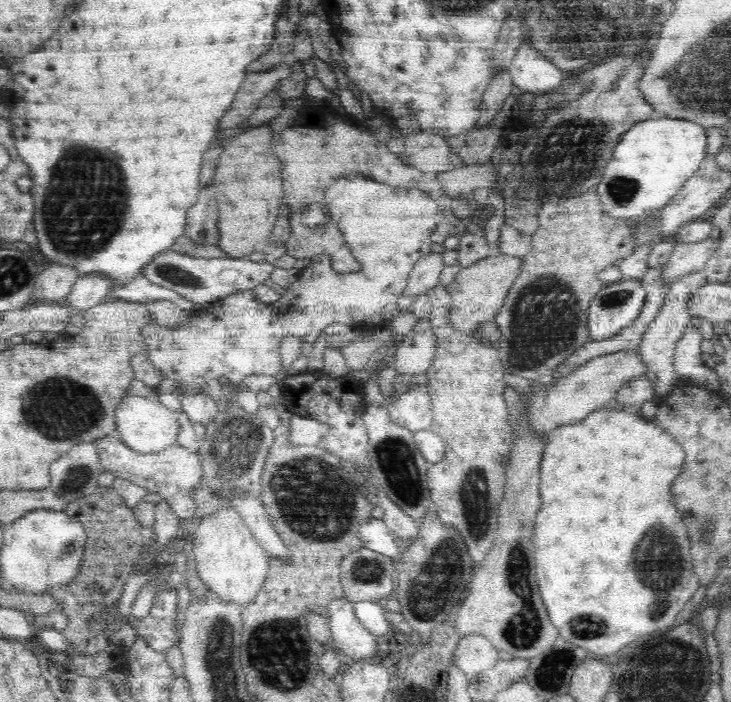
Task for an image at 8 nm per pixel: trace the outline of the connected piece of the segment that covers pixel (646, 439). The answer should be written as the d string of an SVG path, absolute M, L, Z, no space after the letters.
M613 405L602 406L590 412L584 420L574 424L564 424L553 430L546 443L540 471L540 498L542 506L534 517L533 547L535 548L535 577L540 596L552 624L558 629L559 636L566 642L587 650L590 656L610 660L614 652L622 648L622 642L646 636L660 628L670 628L676 622L676 614L688 604L692 594L698 590L698 577L693 571L690 560L690 540L682 524L680 514L674 508L670 484L682 472L684 449L665 430L654 428L651 420L641 417L636 410L617 410Z

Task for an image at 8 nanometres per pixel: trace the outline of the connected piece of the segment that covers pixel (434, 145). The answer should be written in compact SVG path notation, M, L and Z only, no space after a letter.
M410 133L404 135L401 160L422 172L442 173L452 170L457 163L451 153L448 140L443 136Z

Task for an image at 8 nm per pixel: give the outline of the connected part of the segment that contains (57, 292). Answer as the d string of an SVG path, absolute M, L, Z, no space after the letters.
M52 264L49 268L42 268L41 274L36 279L31 302L58 302L70 294L78 279L79 275L76 271L60 265Z

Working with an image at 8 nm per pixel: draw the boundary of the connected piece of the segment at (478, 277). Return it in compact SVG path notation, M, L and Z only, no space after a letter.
M500 253L484 258L473 266L462 268L454 281L446 286L451 297L449 312L451 326L464 335L475 336L476 330L482 324L493 320L502 311L508 290L518 279L522 264L523 259Z

